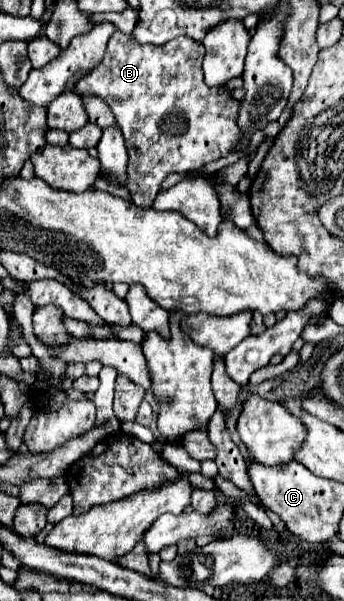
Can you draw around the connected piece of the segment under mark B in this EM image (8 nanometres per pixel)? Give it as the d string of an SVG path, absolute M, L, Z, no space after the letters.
M114 32L108 40L108 50L102 60L102 66L94 68L90 74L82 76L76 84L76 92L82 96L100 96L114 112L118 122L124 122L124 140L128 148L128 180L126 188L132 192L132 202L142 208L150 208L162 180L172 172L194 172L214 160L224 158L234 152L240 142L238 126L238 108L230 92L224 86L206 86L202 78L202 42L194 42L186 36L178 36L162 46L138 44L132 36Z

